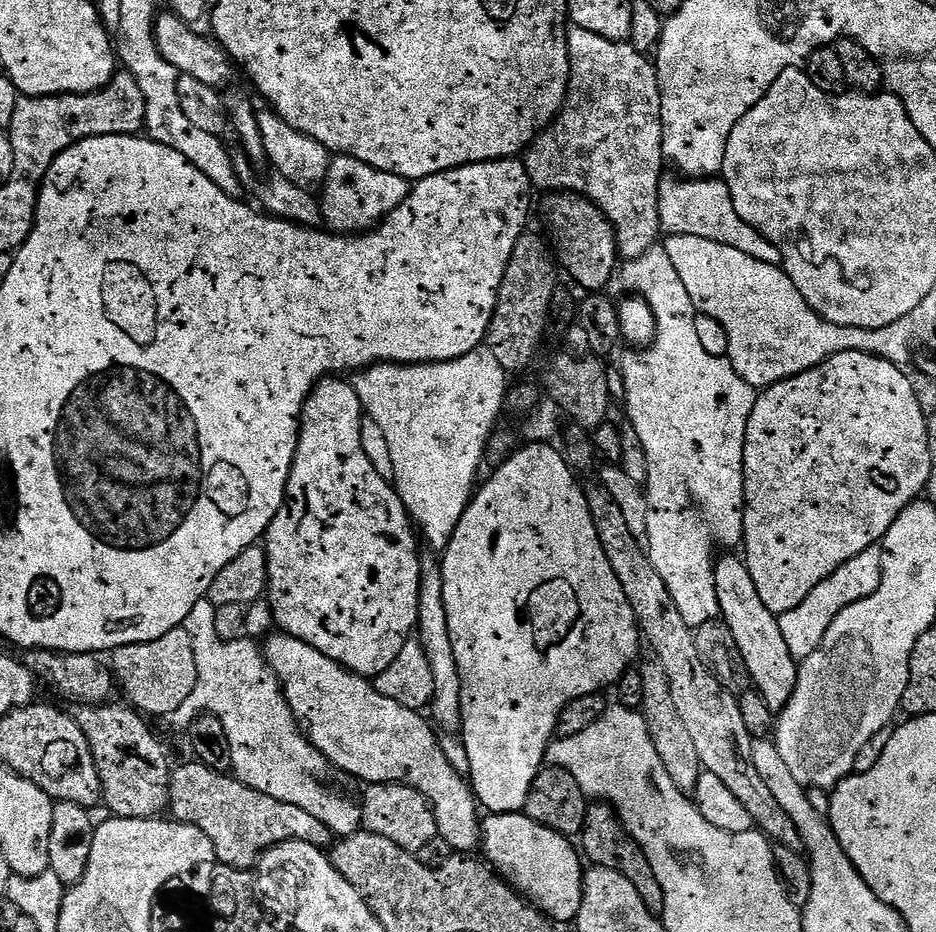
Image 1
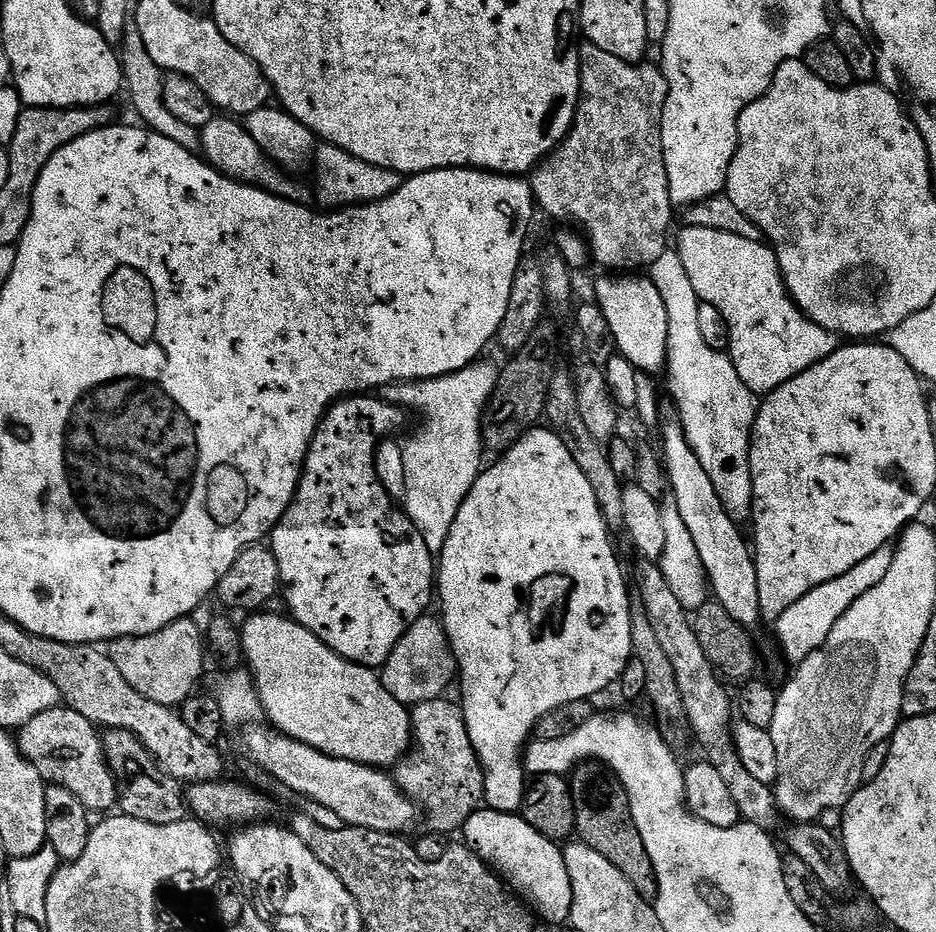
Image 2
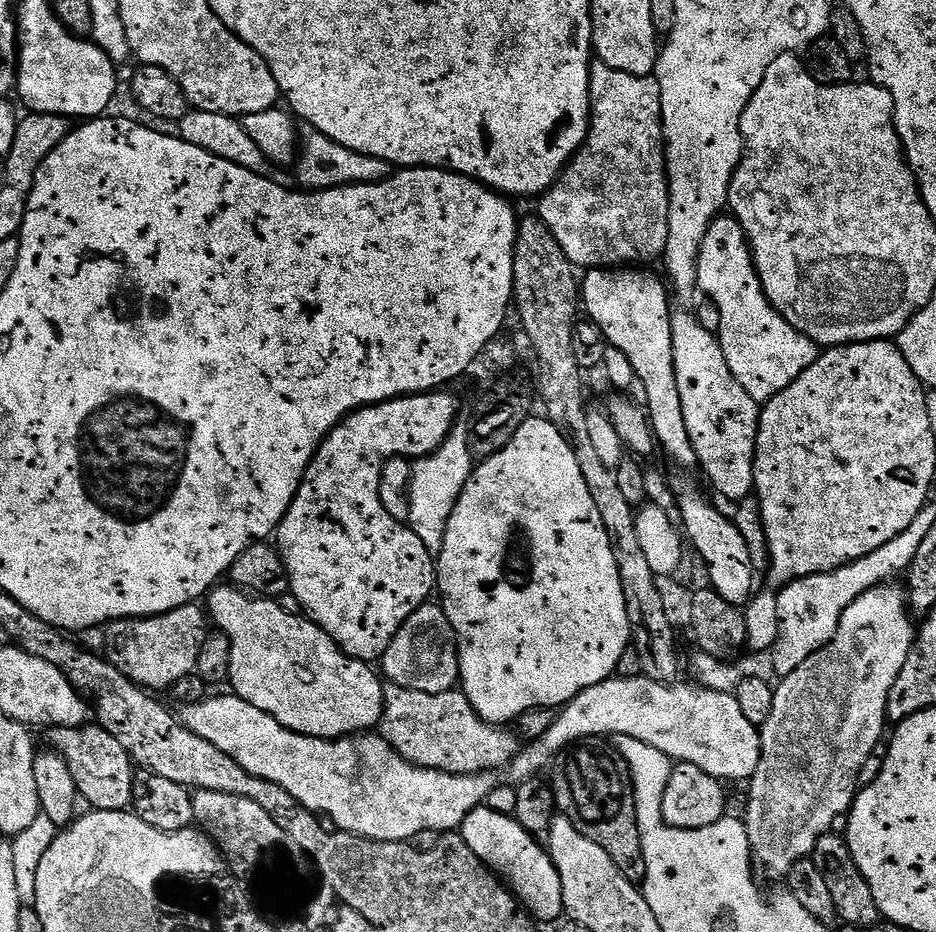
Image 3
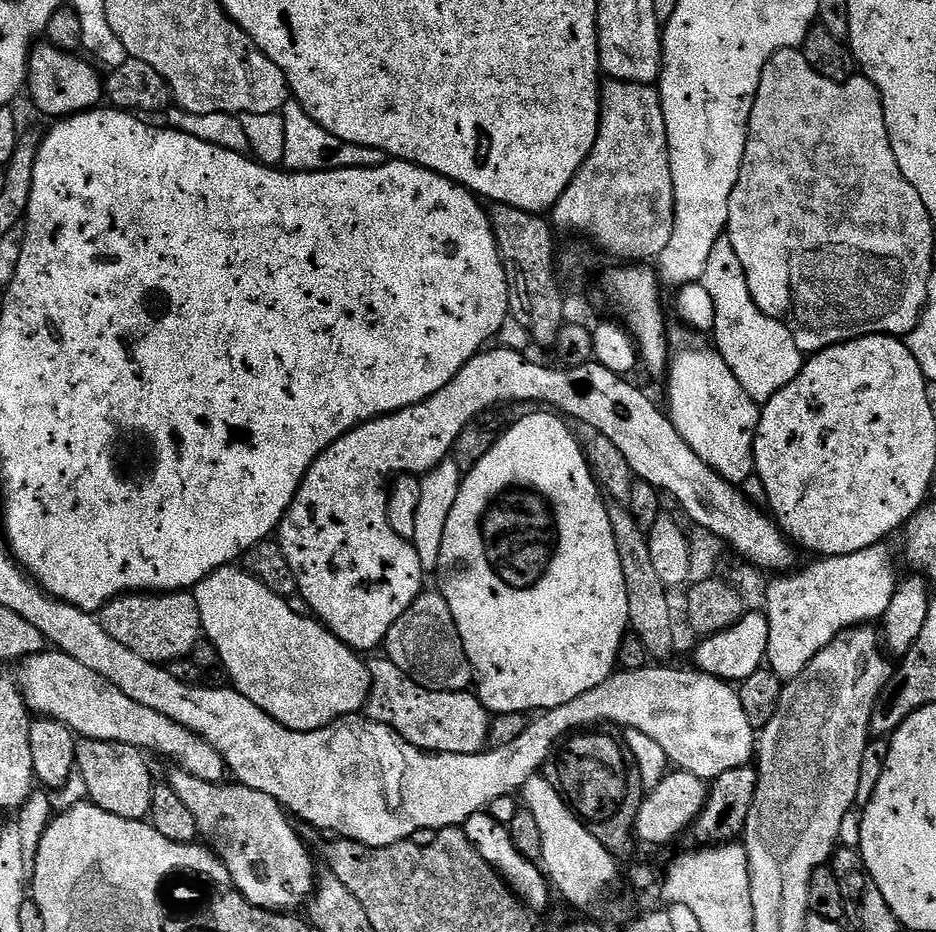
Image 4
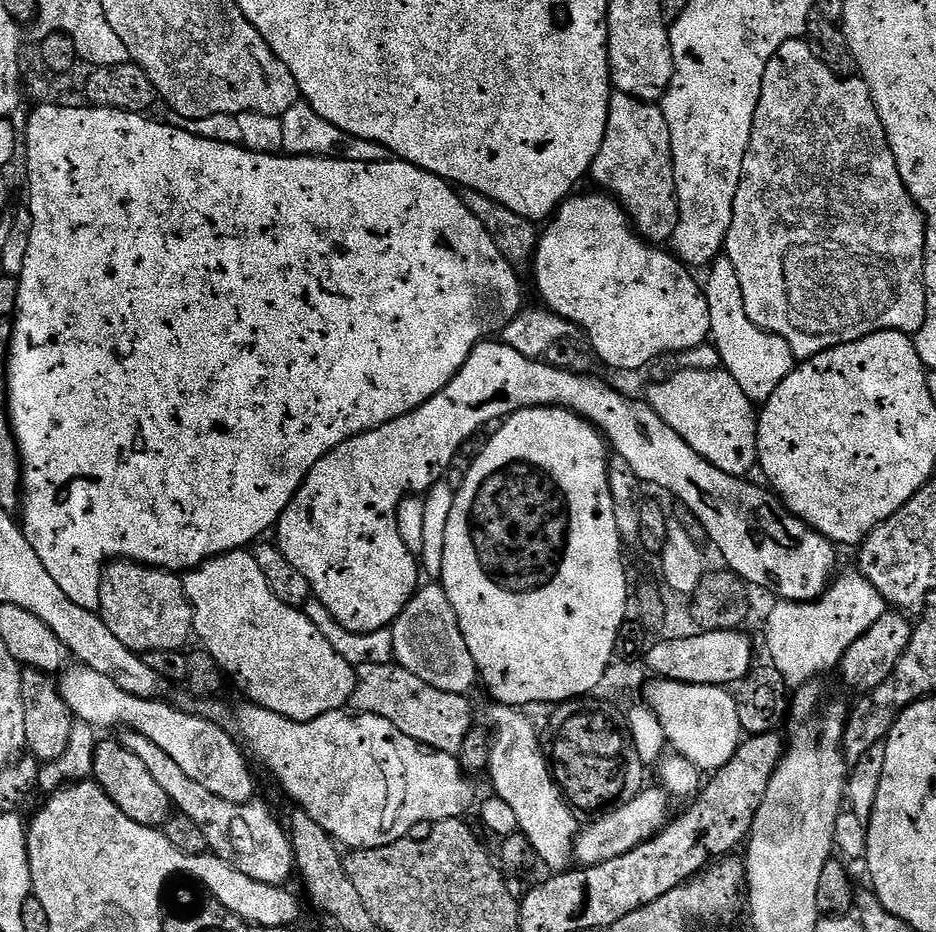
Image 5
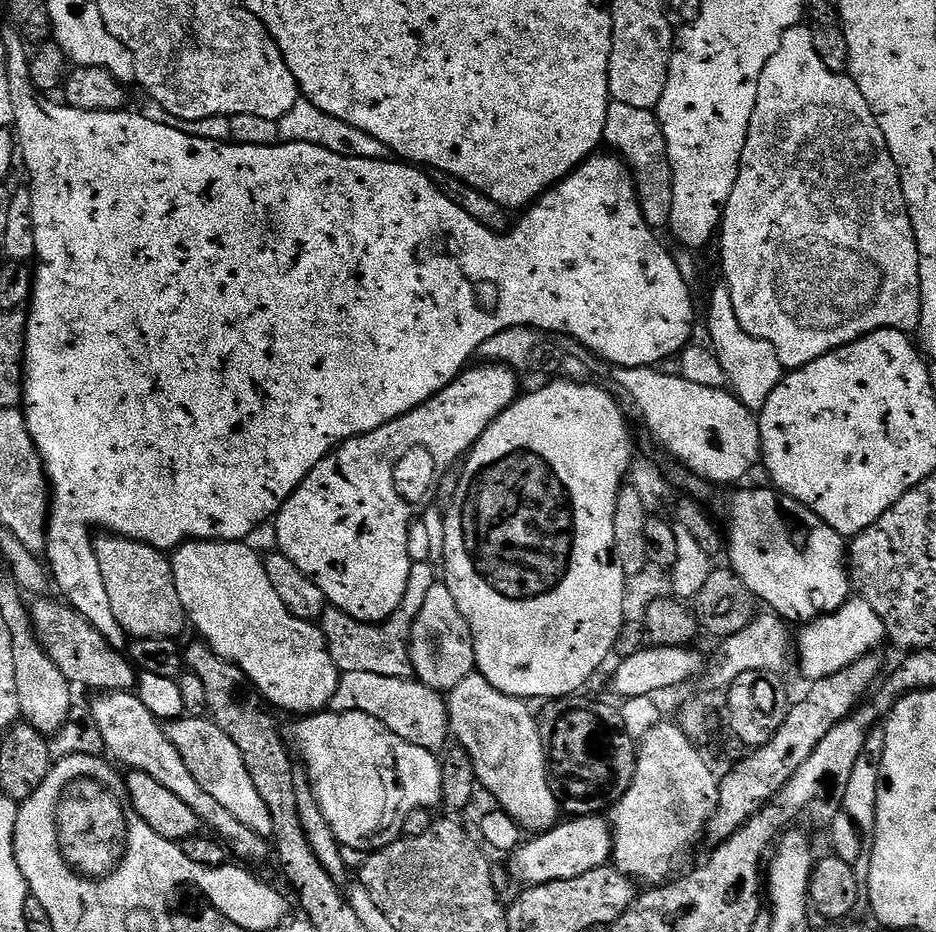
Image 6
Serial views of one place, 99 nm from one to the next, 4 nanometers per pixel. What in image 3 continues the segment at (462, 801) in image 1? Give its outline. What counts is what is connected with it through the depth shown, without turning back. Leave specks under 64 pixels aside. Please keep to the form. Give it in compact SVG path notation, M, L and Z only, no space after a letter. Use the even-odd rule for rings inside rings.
M217 586L208 593L206 597L206 612L212 620L217 624L219 631L228 637L232 643L230 650L230 666L228 667L228 680L232 684L231 691L235 695L242 697L246 702L250 702L250 706L254 706L258 710L262 710L266 714L270 714L281 726L289 728L292 732L297 732L303 736L314 736L317 740L338 740L342 736L354 736L357 734L367 733L369 730L381 723L384 718L384 690L385 685L382 683L381 677L371 672L369 665L363 660L354 660L351 656L342 652L337 644L328 637L326 633L313 624L311 620L303 615L295 616L294 614L286 614L286 610L282 610L282 606L272 598L257 598L252 594L245 594L241 589L235 586Z

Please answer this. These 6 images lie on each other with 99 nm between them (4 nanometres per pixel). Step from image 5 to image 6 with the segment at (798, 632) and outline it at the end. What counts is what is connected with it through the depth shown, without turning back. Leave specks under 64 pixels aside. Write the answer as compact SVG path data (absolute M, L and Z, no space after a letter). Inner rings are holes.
M850 598L841 608L819 616L817 620L807 621L803 625L800 637L795 637L794 648L800 651L800 672L805 681L830 678L830 674L838 674L838 670L846 670L863 656L873 653L880 643L885 643L882 618L874 614L870 602L859 598Z

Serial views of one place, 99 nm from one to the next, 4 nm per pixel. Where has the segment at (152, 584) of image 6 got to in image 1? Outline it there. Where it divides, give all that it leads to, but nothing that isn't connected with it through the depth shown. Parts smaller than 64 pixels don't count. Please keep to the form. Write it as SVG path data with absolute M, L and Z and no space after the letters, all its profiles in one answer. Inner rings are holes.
M183 626L154 638L154 642L142 642L114 648L110 653L110 668L117 685L124 687L127 703L145 717L175 717L178 706L190 698L198 682L198 666L194 662L192 639Z

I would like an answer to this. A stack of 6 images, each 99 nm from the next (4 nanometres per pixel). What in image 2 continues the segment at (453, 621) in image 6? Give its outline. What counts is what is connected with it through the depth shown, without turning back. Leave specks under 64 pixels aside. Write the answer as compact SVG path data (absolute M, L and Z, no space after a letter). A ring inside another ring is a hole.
M432 614L420 616L418 622L414 622L406 634L402 634L398 646L394 646L378 675L382 686L386 686L386 690L390 690L390 694L394 694L394 698L406 706L441 699L451 684L453 687L458 676L456 659L443 623L437 617L435 620Z

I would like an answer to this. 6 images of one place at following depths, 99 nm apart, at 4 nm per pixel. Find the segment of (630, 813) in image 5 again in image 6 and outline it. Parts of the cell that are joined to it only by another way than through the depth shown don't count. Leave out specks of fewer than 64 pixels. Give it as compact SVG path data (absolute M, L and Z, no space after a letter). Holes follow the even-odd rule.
M580 814L577 820L565 819L557 823L555 828L549 828L547 832L533 835L525 839L520 847L510 856L510 867L521 885L549 884L555 880L569 880L578 878L578 874L586 874L595 868L605 867L612 860L612 826L607 819L603 820L600 814Z

